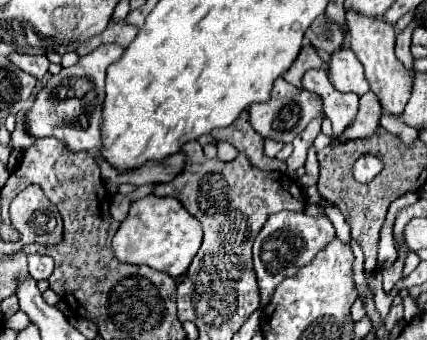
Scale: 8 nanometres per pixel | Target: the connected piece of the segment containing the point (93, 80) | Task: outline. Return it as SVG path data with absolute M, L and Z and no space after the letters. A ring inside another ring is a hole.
M107 43L95 49L93 53L79 59L75 53L65 53L61 57L61 69L53 75L45 87L35 95L33 105L25 111L25 129L31 137L55 137L59 139L71 153L77 151L93 151L99 143L99 121L101 121L101 105L105 99L105 69L109 63L117 61L123 53L121 45Z

